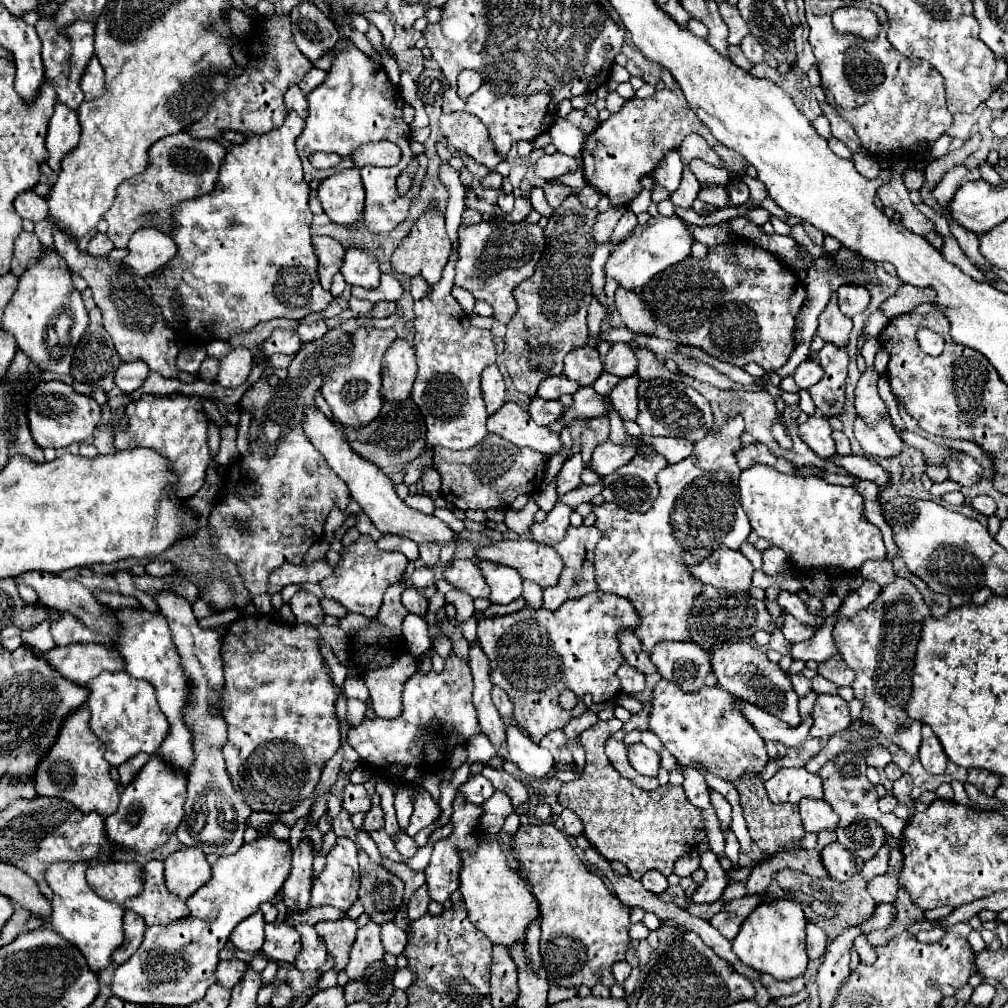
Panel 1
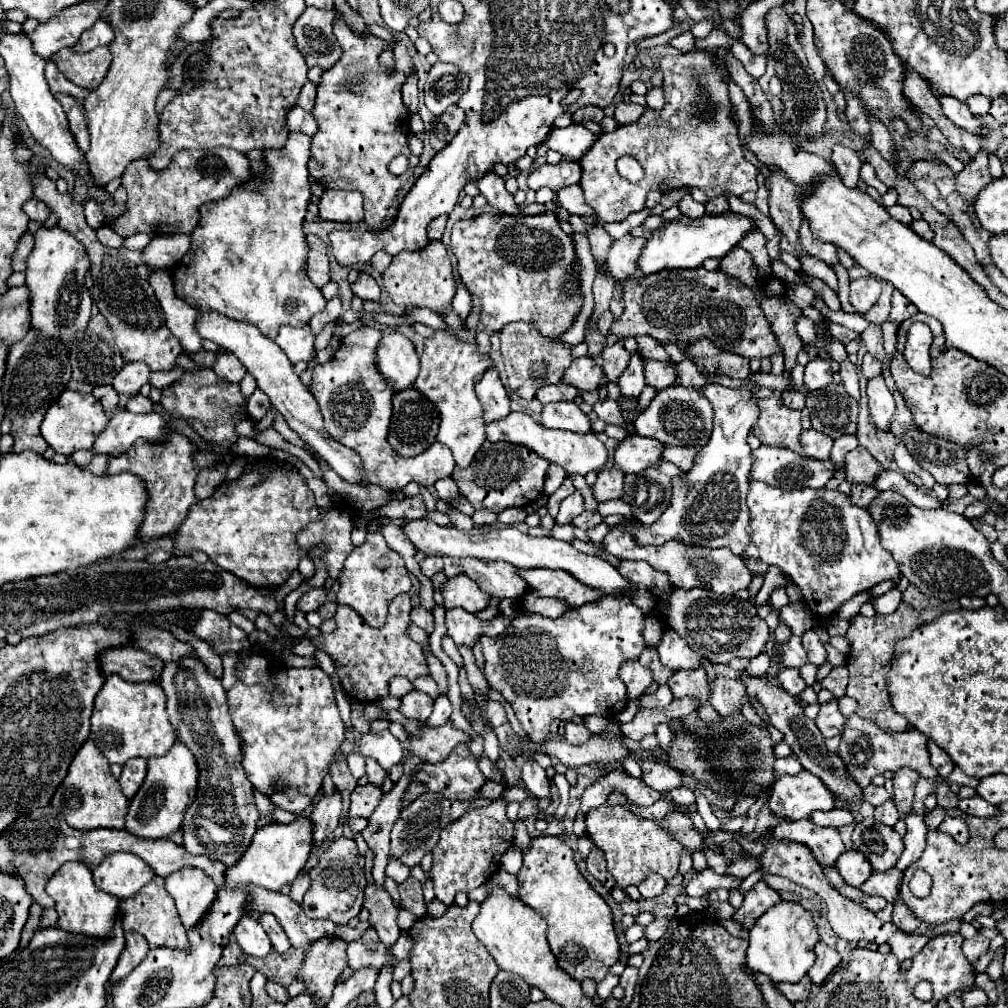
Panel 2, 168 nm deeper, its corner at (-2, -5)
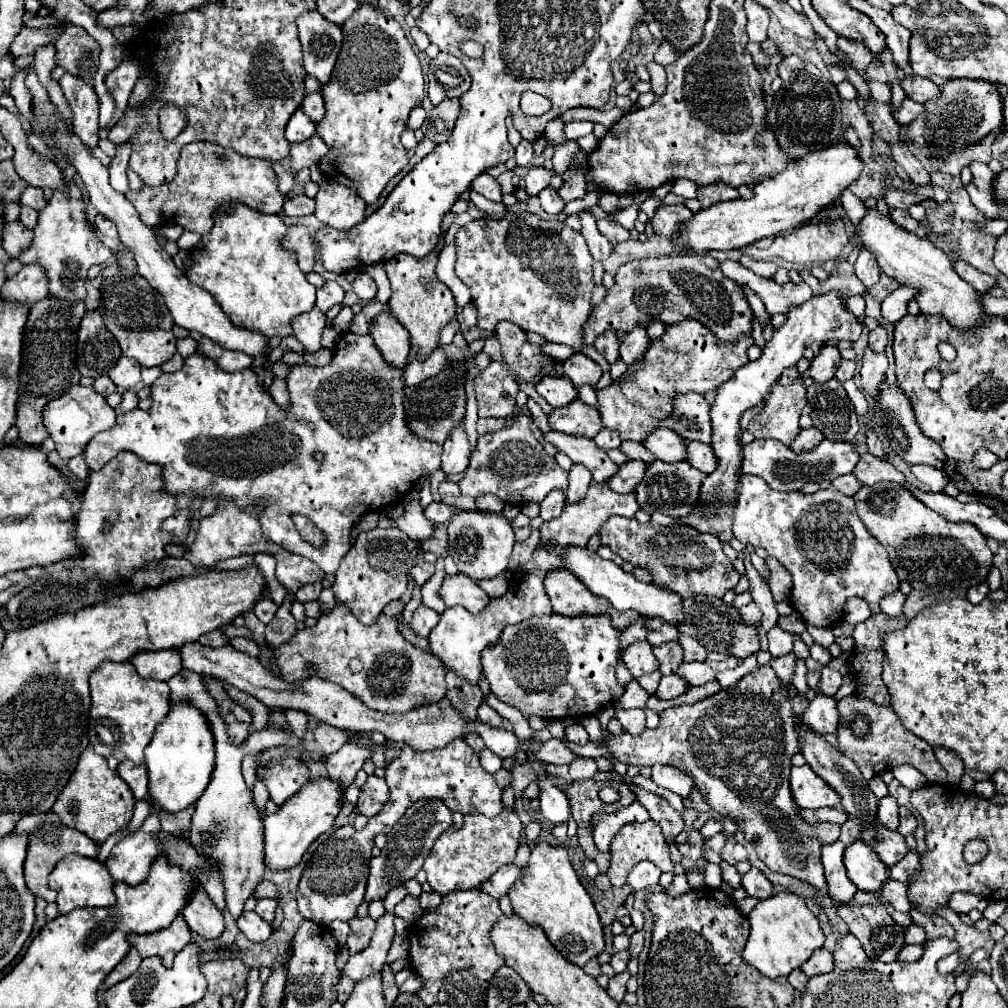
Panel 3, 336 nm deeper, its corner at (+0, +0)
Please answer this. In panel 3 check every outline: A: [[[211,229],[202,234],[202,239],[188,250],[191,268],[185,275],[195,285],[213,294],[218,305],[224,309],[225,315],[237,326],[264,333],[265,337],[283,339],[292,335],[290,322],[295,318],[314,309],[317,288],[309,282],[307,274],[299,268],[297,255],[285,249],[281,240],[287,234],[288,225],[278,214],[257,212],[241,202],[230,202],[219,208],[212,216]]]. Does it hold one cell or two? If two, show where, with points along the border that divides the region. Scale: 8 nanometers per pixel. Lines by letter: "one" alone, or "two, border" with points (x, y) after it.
A: one

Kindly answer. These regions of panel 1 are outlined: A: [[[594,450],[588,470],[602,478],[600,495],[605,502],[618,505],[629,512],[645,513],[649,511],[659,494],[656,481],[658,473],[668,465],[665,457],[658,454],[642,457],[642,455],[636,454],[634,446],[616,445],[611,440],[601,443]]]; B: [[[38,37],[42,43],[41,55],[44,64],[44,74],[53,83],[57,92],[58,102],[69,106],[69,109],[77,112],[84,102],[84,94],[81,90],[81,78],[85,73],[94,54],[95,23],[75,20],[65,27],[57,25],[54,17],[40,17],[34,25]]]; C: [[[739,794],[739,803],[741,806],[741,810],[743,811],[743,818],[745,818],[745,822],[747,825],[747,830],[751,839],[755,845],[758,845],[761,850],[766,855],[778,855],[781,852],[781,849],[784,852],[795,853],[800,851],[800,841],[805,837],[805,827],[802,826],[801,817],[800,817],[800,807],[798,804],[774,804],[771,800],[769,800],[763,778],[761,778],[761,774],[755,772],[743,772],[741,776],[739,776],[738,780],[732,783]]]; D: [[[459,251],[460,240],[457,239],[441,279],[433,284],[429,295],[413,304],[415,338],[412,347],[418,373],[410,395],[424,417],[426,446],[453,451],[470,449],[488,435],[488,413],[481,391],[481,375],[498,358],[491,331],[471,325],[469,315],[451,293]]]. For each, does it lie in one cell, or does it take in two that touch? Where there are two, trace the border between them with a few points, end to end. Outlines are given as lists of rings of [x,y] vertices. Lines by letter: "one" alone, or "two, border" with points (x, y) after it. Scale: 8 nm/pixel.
A: two, border (636, 455), (619, 467), (602, 478)
B: one
C: one
D: one

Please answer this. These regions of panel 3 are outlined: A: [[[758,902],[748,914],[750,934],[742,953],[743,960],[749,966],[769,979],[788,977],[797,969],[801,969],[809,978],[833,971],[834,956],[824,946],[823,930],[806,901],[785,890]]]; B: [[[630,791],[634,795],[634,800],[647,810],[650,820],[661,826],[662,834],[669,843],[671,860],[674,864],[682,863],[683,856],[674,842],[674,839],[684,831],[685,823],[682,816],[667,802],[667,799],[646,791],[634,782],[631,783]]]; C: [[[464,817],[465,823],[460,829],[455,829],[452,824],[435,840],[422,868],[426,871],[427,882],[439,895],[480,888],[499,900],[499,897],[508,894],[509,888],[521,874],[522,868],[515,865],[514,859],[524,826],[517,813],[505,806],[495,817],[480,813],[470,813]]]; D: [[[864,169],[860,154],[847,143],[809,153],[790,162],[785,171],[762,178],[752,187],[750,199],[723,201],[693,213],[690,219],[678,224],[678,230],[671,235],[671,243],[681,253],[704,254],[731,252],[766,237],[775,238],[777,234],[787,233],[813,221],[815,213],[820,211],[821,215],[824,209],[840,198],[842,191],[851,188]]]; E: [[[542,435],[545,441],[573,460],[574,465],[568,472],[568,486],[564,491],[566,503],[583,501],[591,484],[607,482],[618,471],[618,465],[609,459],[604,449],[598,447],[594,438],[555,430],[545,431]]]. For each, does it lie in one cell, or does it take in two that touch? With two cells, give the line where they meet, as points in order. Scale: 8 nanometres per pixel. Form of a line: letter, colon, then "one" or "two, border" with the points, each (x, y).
A: two, border (823, 946), (818, 948), (800, 968)
B: one
C: two, border (513, 862), (501, 865), (480, 887)
D: one
E: two, border (574, 464), (582, 464), (589, 471), (593, 482)

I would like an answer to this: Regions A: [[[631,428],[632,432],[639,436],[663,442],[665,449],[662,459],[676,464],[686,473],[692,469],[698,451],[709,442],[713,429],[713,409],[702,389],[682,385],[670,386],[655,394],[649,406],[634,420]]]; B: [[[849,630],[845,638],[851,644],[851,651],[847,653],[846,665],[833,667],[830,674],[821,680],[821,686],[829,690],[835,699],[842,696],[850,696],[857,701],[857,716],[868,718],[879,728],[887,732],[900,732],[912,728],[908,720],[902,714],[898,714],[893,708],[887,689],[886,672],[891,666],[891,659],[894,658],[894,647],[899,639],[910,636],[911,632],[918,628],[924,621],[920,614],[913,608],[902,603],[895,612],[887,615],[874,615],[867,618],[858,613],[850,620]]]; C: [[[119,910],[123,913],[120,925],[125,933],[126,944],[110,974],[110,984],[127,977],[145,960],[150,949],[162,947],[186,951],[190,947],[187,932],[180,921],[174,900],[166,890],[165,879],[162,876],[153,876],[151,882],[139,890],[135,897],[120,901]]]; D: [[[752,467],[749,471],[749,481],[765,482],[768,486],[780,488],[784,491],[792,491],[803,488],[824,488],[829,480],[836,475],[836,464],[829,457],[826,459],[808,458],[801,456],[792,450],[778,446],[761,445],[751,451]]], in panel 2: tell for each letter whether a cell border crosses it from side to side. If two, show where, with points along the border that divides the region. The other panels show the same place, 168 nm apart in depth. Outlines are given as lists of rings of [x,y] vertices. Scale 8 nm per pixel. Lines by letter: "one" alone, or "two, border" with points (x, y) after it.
A: two, border (665, 445), (695, 445), (699, 449)
B: two, border (846, 665), (848, 679), (845, 688), (846, 694)
C: two, border (125, 933), (138, 933), (150, 948)
D: one

